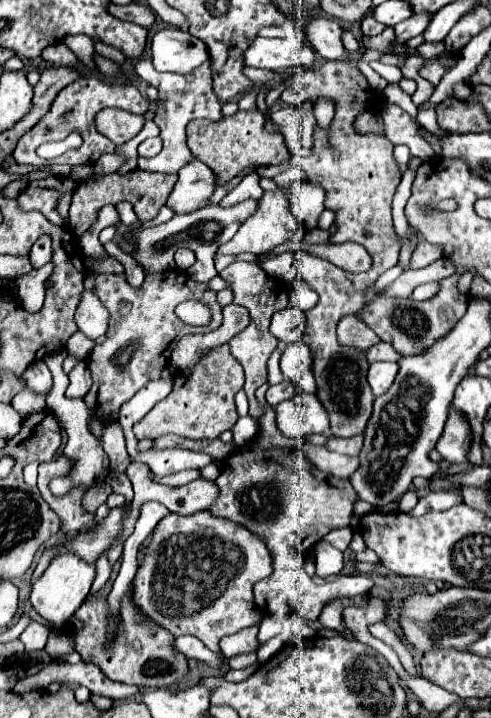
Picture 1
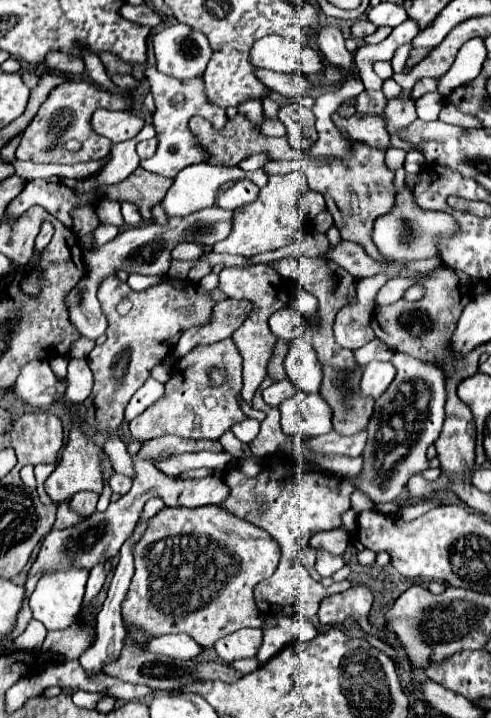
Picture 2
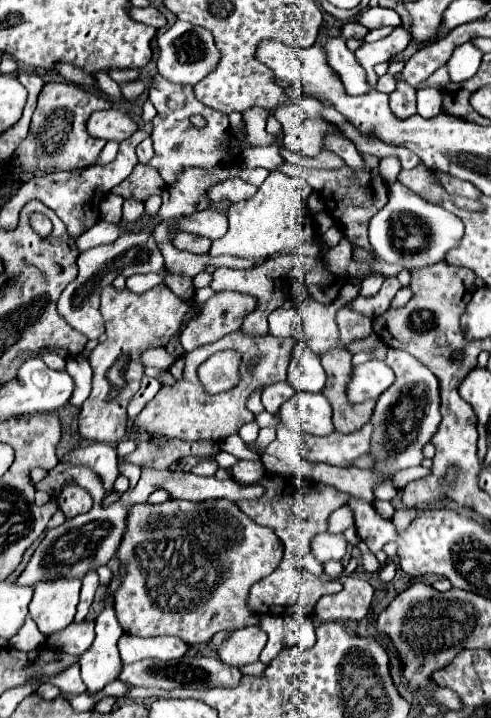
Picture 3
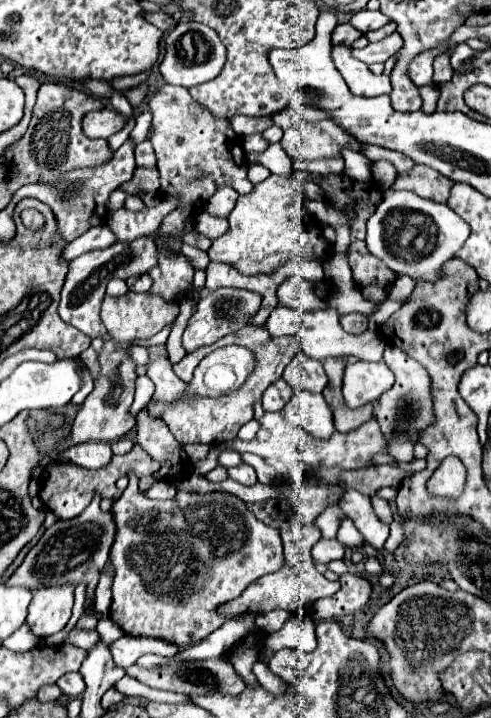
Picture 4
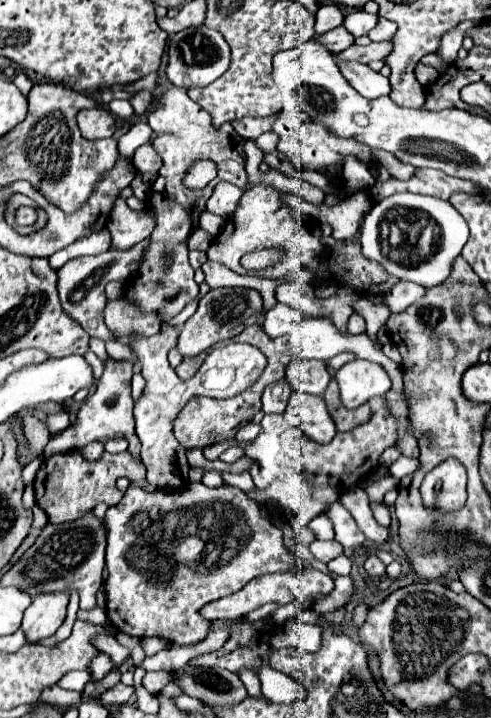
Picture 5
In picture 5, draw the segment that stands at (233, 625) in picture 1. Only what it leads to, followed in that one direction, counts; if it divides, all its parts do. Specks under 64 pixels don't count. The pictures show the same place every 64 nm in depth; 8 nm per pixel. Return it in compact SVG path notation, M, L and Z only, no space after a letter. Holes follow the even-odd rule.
M132 484L126 492L124 498L120 500L120 504L110 506L104 518L104 526L106 526L106 538L108 538L108 546L106 546L106 568L108 568L108 580L104 584L106 588L106 614L108 620L114 628L118 628L124 634L130 636L160 636L160 638L168 638L172 640L172 644L196 644L200 640L204 640L204 636L208 634L208 620L200 618L198 610L202 604L208 604L212 600L230 596L234 592L238 592L244 584L248 584L252 578L264 576L264 574L274 574L274 572L288 572L292 568L296 568L298 558L292 556L282 542L282 532L278 526L274 526L264 514L262 514L262 504L252 500L246 492L242 492L240 488L222 484L220 488L204 488L202 484L192 484L192 486L184 486L176 492L148 492L136 484Z

